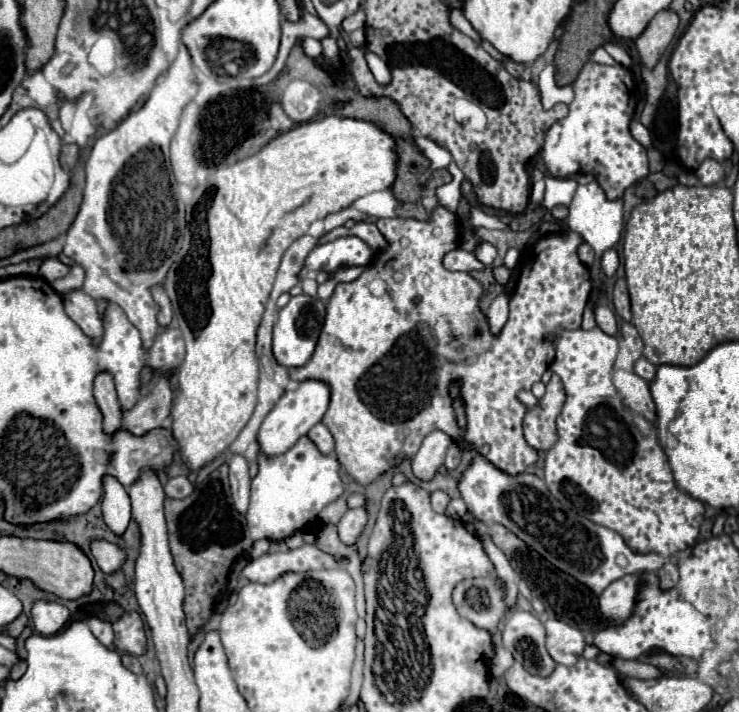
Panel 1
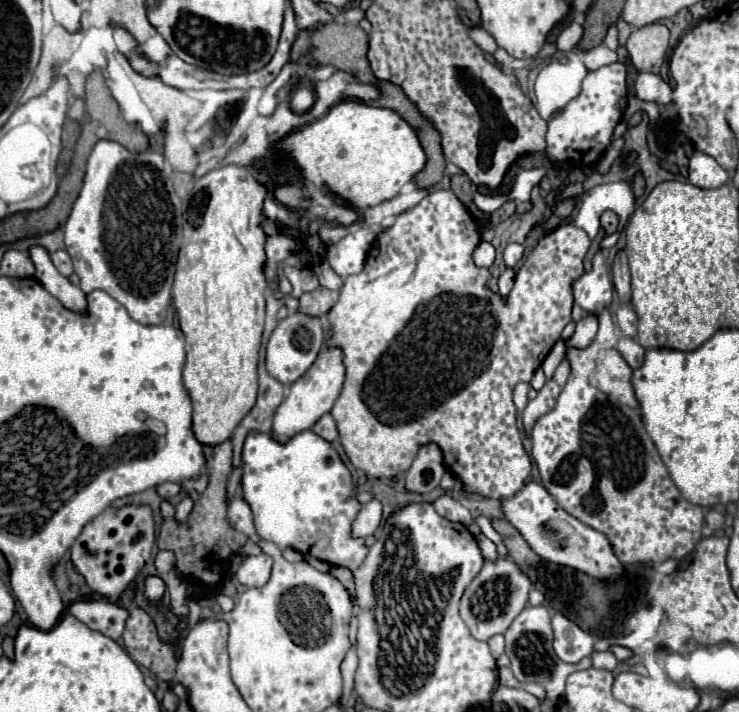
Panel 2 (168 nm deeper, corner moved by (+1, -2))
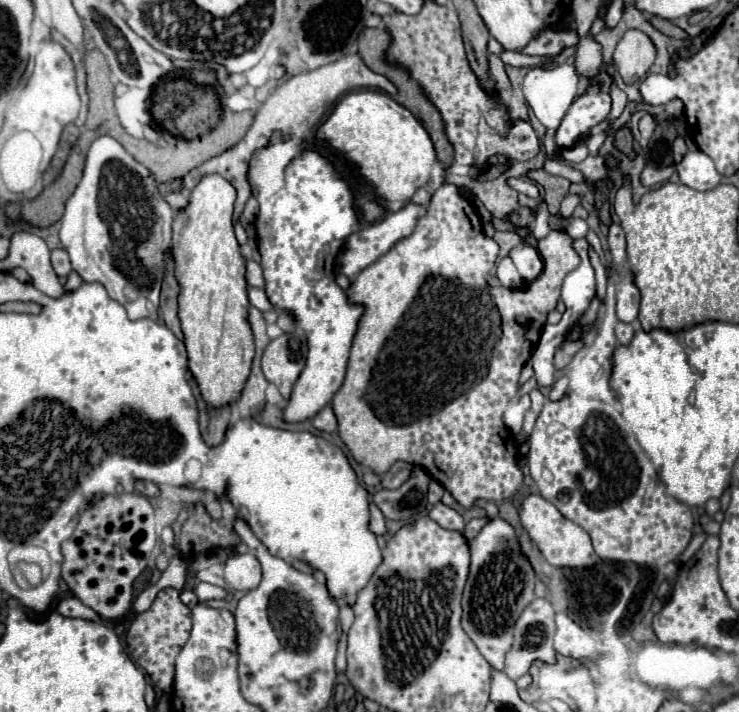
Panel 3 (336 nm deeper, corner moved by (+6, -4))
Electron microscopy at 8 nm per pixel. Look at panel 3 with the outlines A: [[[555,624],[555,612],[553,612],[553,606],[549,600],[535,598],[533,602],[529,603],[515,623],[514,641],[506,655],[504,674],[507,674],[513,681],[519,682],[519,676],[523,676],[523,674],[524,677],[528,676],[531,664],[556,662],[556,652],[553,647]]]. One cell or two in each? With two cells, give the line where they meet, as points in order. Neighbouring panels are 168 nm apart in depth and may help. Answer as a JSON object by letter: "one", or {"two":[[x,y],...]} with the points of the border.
{"A":"one"}

